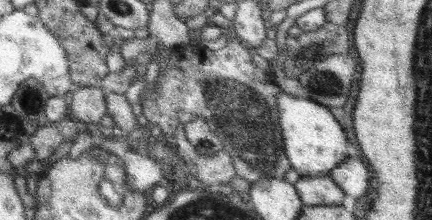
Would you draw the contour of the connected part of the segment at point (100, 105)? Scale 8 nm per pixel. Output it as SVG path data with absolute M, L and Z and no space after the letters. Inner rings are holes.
M99 84L94 86L82 86L71 92L70 117L80 120L84 124L88 122L98 123L104 115L107 115L106 92Z

